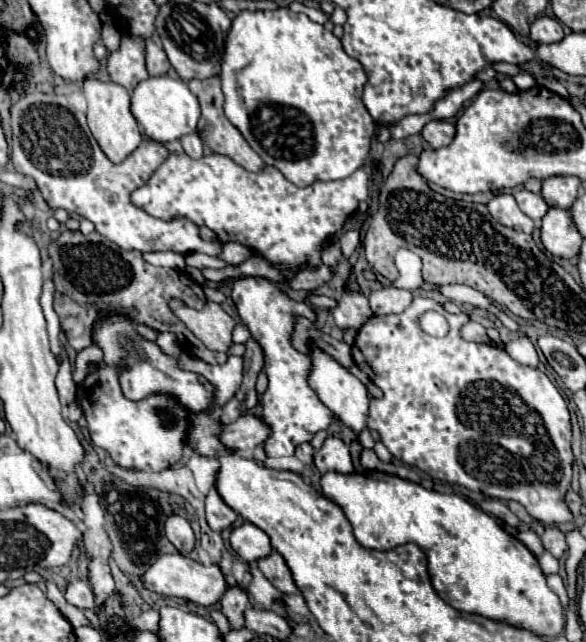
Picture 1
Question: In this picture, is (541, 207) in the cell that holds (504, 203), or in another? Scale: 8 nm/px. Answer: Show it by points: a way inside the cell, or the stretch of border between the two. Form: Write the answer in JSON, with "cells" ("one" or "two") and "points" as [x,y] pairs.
{"cells":"two","points":[[512,192],[519,208],[538,225]]}

